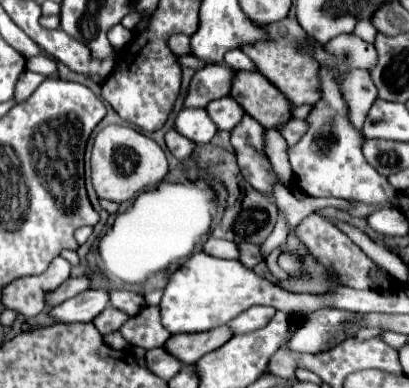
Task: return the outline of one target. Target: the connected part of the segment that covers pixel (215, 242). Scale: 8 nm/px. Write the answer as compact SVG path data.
M209 236L207 242L203 244L203 252L215 258L237 258L237 244L229 242L229 240L219 240Z

